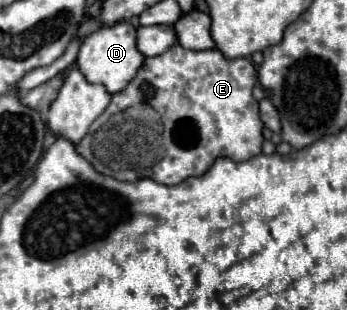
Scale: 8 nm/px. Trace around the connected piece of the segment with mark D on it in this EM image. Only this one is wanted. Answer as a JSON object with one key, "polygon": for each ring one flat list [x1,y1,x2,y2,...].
{"polygon":[[117,22,113,26,101,26,97,32,89,34,83,40,83,46,77,56,77,68,89,82,105,84,105,88,115,94,131,82,143,60,145,56,137,50,137,28,129,22]]}

